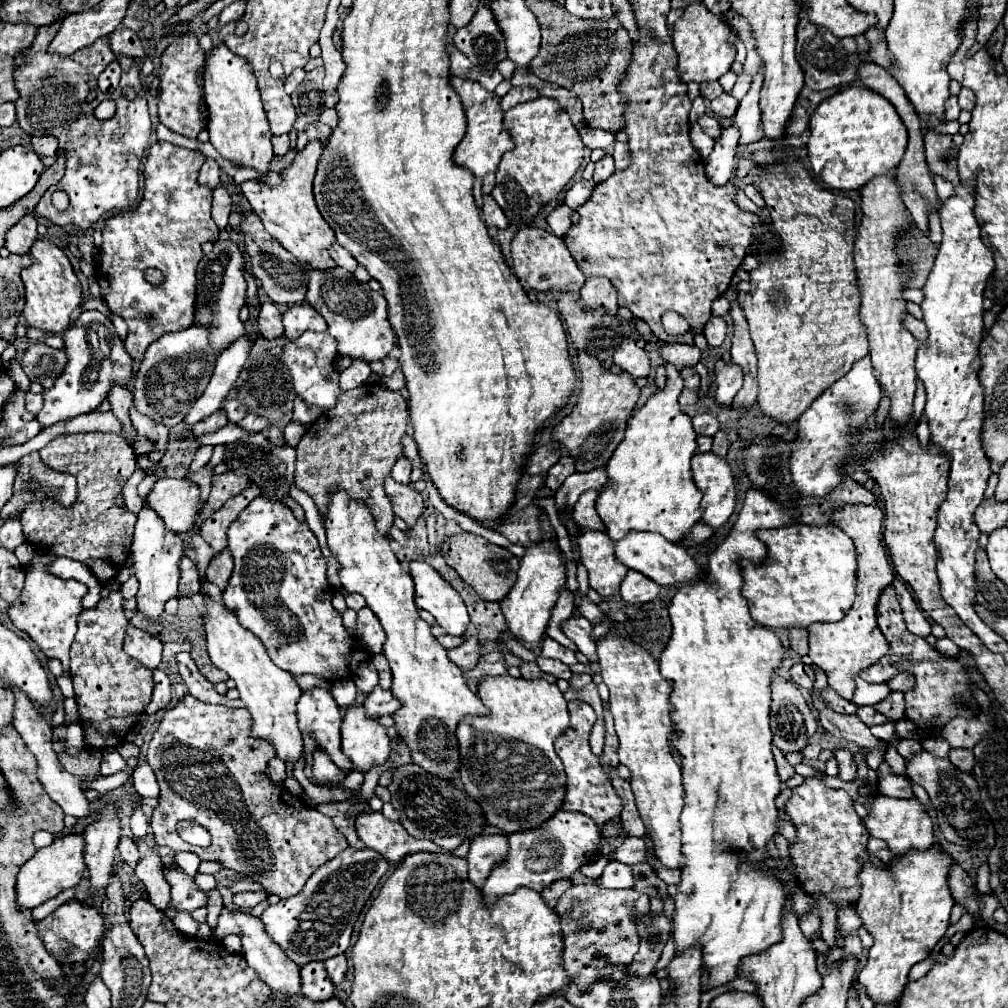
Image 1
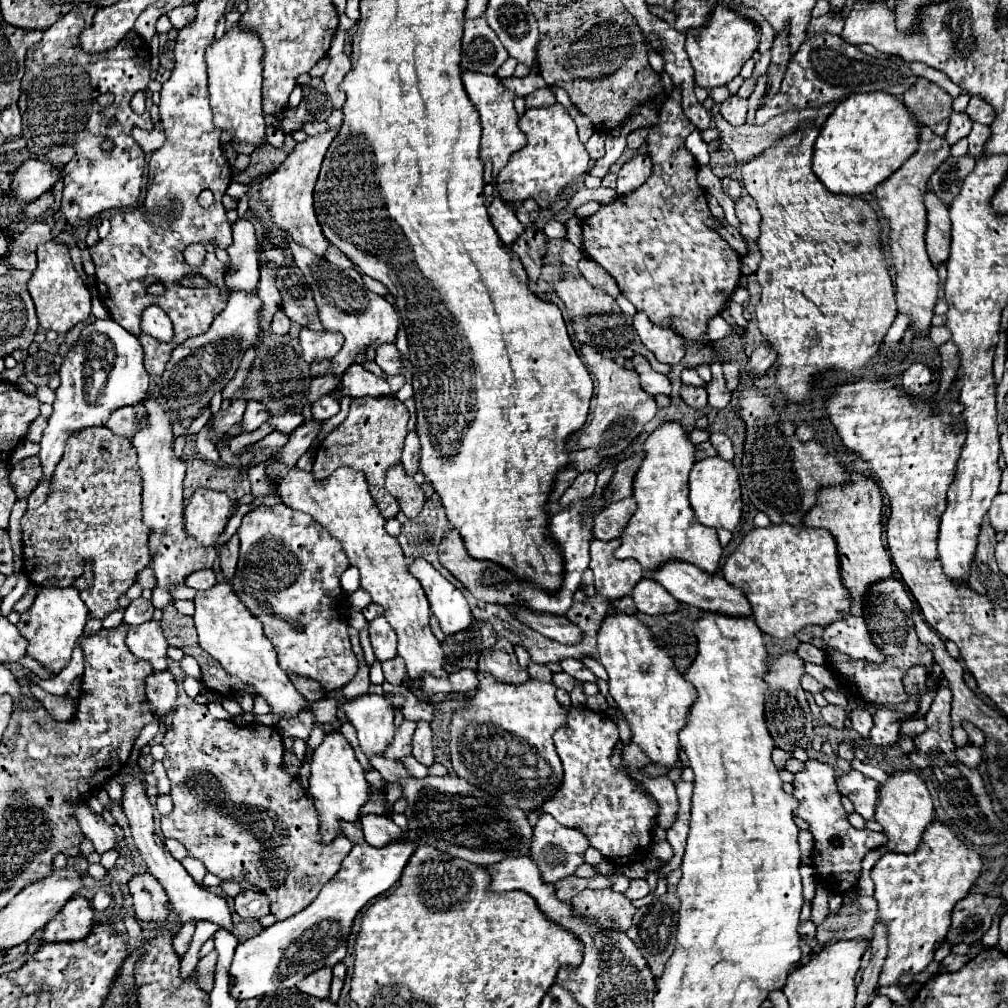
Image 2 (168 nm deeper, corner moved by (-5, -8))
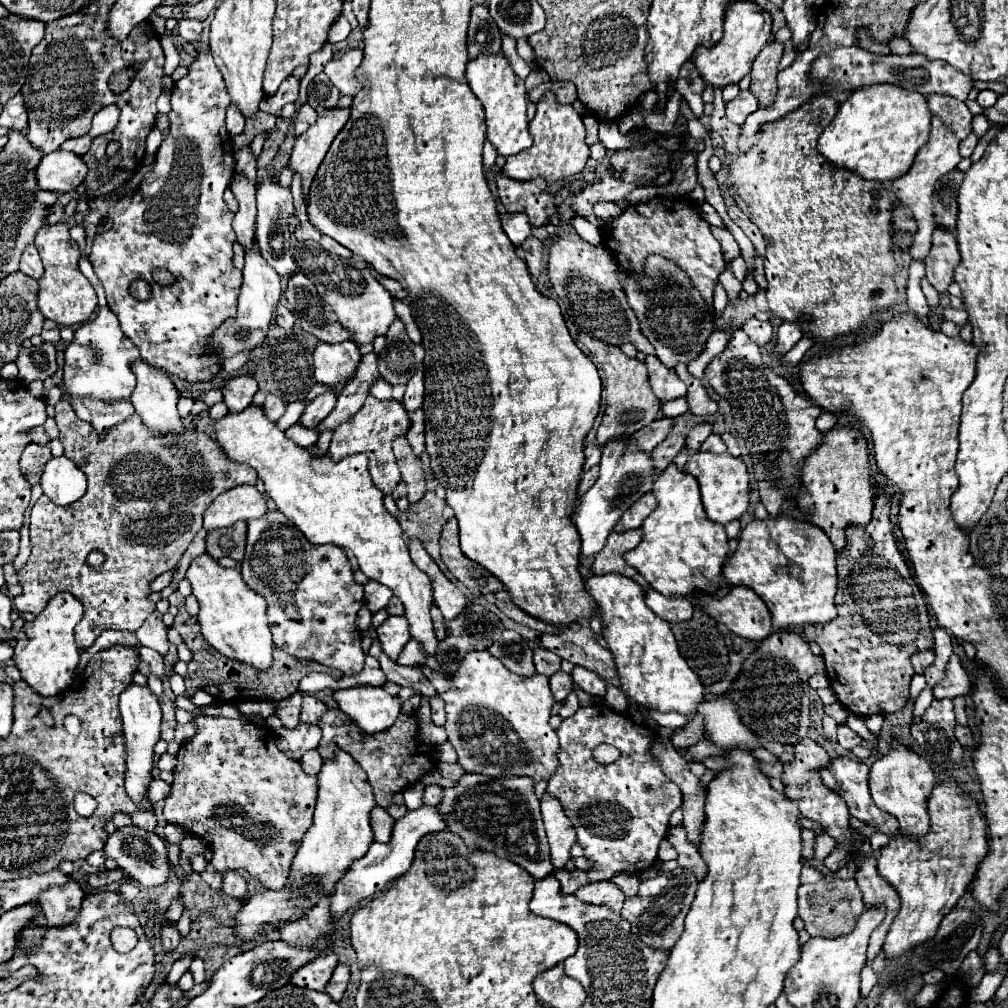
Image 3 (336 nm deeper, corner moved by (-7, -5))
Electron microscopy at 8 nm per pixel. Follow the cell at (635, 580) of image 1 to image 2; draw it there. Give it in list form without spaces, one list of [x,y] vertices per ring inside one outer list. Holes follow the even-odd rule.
[[[643,578],[635,588],[633,588],[633,600],[639,612],[657,616],[657,614],[671,614],[677,610],[679,602],[655,580]]]

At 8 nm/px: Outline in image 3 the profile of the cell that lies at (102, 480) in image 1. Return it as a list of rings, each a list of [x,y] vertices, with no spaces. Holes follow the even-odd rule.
[[[59,401],[55,405],[55,411],[59,441],[65,447],[65,455],[85,473],[87,491],[79,501],[65,507],[55,505],[45,495],[37,499],[29,519],[31,555],[25,567],[19,571],[19,585],[23,593],[13,597],[11,601],[17,611],[31,611],[37,615],[39,611],[43,611],[45,601],[53,595],[61,591],[73,593],[85,607],[83,621],[75,627],[75,641],[79,649],[87,649],[103,629],[139,629],[145,617],[155,611],[155,603],[147,599],[147,595],[151,593],[149,583],[157,575],[177,565],[193,537],[201,531],[201,517],[207,505],[211,505],[215,497],[231,487],[255,485],[257,473],[249,465],[231,461],[207,433],[199,433],[191,427],[185,427],[183,441],[179,441],[181,449],[177,451],[177,445],[167,445],[163,437],[147,433],[147,429],[143,429],[143,423],[135,415],[111,427],[107,435],[99,439],[93,425],[81,421],[67,401]],[[93,549],[105,553],[105,563],[99,569],[93,569],[85,563],[87,553]]]

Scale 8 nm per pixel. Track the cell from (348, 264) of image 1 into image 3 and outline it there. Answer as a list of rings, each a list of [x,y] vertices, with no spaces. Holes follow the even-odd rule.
[[[321,237],[321,245],[331,253],[331,255],[339,255],[339,257],[351,257],[353,253],[349,251],[349,249],[345,249],[343,245],[339,245],[335,239],[331,239],[331,237]]]

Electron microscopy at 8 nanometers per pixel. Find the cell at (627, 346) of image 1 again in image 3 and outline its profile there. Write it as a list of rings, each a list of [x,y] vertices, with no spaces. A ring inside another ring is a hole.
[[[647,355],[645,365],[647,365],[647,369],[649,369],[649,385],[651,385],[653,393],[655,393],[661,401],[685,397],[687,387],[685,387],[685,383],[675,375],[673,369],[667,369],[655,355]]]

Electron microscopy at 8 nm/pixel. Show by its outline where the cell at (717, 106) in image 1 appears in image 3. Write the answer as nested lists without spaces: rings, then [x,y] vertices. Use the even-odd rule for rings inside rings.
[[[741,91],[733,101],[727,103],[727,119],[731,123],[743,125],[747,115],[753,113],[757,107],[759,107],[759,103],[757,103],[755,95],[751,91]]]

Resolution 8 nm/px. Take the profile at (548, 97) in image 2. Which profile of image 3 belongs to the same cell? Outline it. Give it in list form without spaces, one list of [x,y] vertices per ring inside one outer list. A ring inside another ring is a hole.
[[[565,83],[563,87],[559,87],[559,89],[555,91],[555,97],[557,97],[557,101],[559,101],[559,103],[573,103],[573,101],[577,99],[575,85],[571,85],[571,83]]]

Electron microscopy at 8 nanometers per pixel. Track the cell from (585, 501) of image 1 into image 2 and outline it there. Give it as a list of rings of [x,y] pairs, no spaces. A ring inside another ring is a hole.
[[[633,496],[619,500],[619,502],[609,502],[597,516],[593,522],[593,532],[595,538],[599,540],[615,540],[621,536],[621,532],[625,530],[625,524],[629,522],[629,516],[633,516],[633,512],[637,502],[633,500]]]

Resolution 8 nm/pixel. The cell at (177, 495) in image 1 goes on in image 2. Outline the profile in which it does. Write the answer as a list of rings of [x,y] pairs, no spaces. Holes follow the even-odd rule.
[[[199,488],[189,500],[189,504],[185,506],[185,532],[193,536],[199,544],[215,544],[215,540],[227,528],[227,522],[235,516],[235,504],[237,500],[225,496],[225,492],[213,492],[207,488]]]

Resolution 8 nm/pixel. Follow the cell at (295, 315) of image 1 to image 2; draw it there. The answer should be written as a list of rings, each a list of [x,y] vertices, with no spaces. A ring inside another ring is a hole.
[[[309,328],[301,330],[301,346],[303,346],[303,358],[305,362],[313,360],[331,360],[343,344],[343,336],[337,332],[313,332]]]

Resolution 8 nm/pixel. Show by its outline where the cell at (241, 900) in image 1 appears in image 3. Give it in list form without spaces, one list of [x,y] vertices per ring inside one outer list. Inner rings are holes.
[[[225,873],[223,875],[223,893],[227,893],[229,897],[235,897],[237,901],[245,901],[247,897],[247,881],[239,875],[239,873]]]

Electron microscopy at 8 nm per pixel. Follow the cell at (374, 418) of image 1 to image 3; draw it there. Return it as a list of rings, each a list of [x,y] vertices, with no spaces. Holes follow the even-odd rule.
[[[369,395],[365,399],[365,405],[349,421],[345,421],[333,431],[333,439],[331,439],[327,455],[331,457],[331,461],[341,461],[343,457],[365,453],[369,457],[369,471],[371,471],[371,479],[375,487],[383,495],[389,495],[395,491],[395,487],[401,481],[401,473],[395,465],[391,443],[395,437],[407,435],[407,431],[409,431],[409,413],[401,401],[395,401],[395,399],[379,401],[373,395]]]

